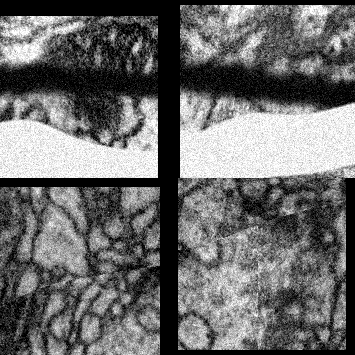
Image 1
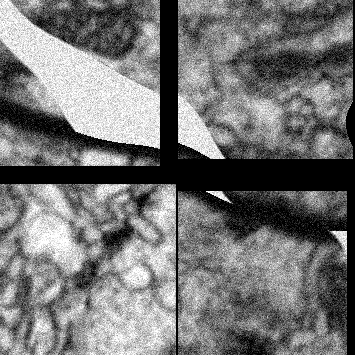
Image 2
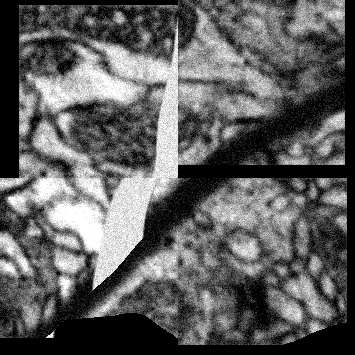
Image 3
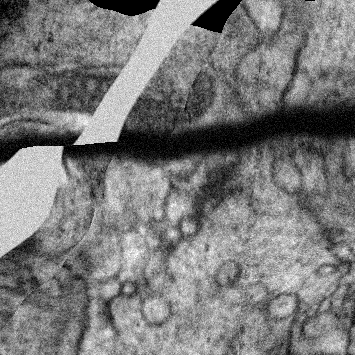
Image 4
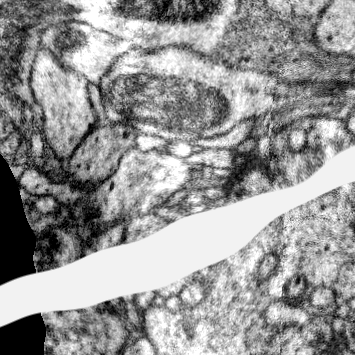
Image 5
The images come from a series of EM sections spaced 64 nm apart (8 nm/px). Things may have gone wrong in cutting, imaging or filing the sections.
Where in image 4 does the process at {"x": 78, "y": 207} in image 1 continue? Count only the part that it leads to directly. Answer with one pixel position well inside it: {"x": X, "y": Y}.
{"x": 154, "y": 242}

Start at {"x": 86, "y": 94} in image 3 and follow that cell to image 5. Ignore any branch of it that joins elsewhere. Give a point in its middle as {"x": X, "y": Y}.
{"x": 88, "y": 51}

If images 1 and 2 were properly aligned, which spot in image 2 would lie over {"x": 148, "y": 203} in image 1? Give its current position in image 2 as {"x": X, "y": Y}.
{"x": 120, "y": 190}

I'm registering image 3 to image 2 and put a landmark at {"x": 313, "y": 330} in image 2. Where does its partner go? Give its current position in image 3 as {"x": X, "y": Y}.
{"x": 309, "y": 277}

